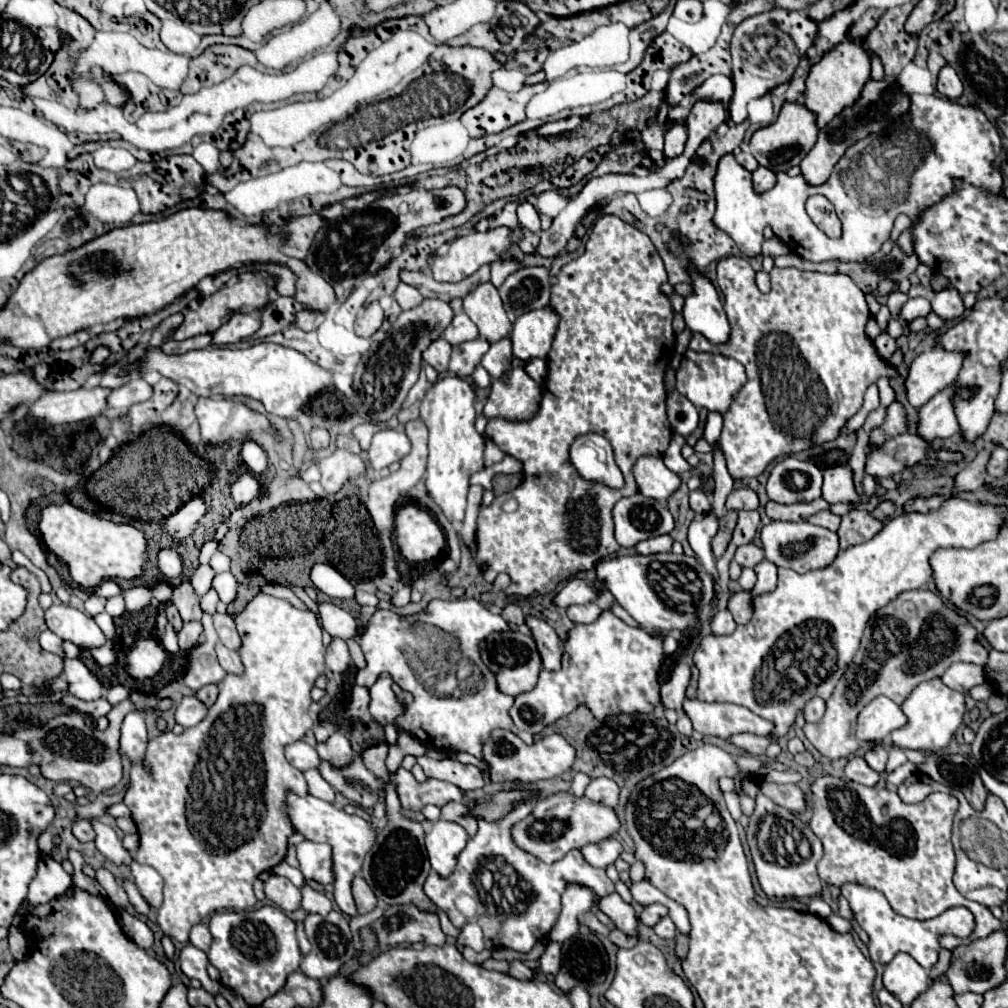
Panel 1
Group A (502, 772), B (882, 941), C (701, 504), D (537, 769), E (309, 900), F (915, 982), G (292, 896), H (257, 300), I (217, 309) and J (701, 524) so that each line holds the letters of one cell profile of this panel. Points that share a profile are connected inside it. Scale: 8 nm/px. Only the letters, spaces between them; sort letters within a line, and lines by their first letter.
A D
B
C
E
F
G
H I
J

